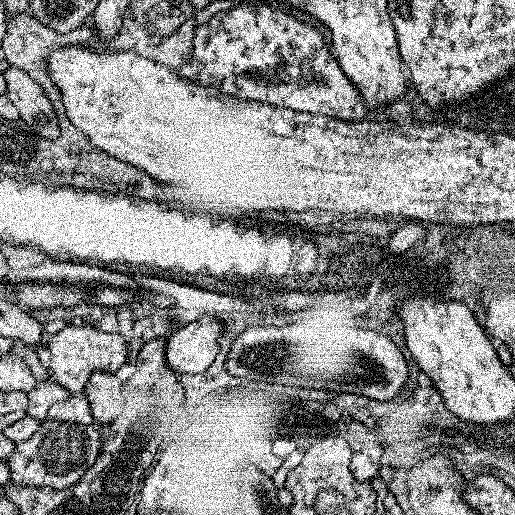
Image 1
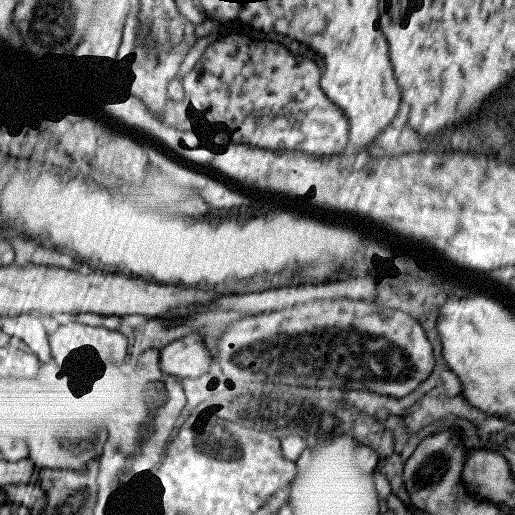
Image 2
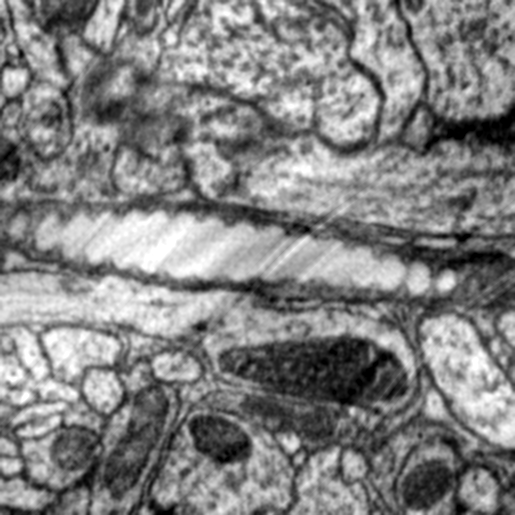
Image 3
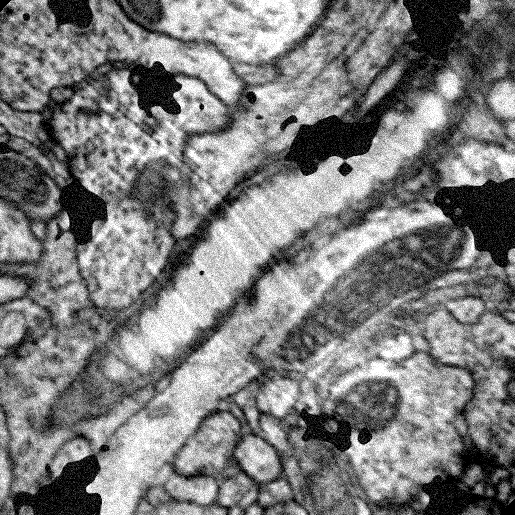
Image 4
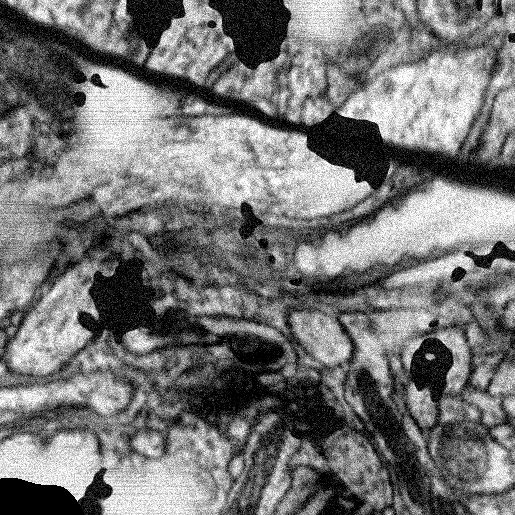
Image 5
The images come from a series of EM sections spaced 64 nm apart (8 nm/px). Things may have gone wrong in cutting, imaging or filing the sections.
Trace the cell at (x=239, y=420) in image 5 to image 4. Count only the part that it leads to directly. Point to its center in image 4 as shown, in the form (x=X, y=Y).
(x=398, y=347)

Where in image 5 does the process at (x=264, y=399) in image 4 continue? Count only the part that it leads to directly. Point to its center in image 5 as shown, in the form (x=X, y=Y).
(x=321, y=337)

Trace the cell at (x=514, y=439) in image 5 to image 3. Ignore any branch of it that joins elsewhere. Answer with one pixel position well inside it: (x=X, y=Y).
(x=37, y=429)

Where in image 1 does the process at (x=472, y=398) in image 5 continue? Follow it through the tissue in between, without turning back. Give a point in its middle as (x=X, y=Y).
(x=47, y=393)

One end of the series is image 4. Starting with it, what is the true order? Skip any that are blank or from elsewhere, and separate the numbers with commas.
4, 3, 2, 1, 5

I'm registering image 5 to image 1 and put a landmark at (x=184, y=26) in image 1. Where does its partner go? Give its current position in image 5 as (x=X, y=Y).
(x=339, y=49)

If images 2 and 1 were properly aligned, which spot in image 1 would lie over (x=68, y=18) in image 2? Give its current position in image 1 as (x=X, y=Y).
(x=75, y=0)

